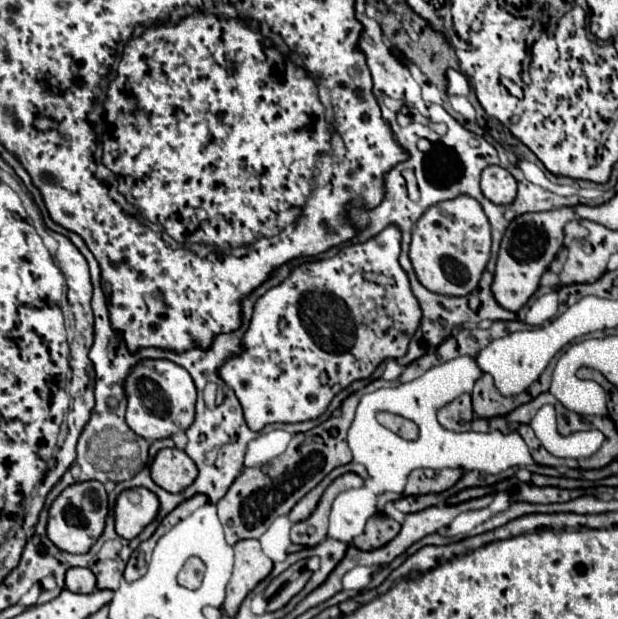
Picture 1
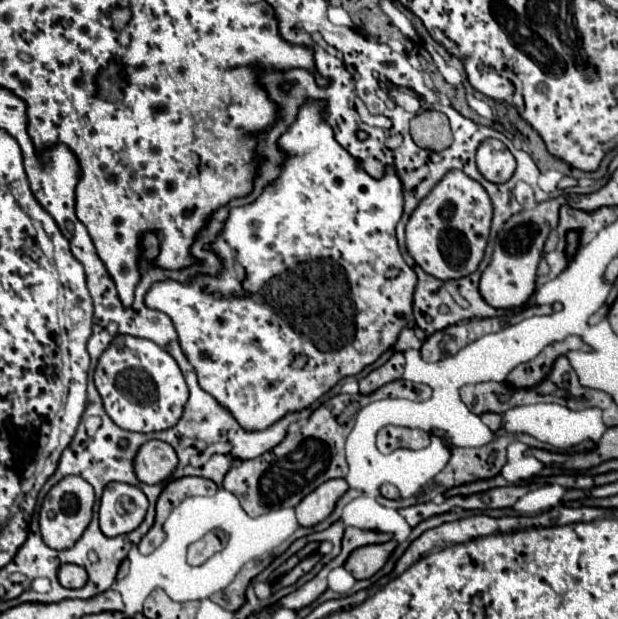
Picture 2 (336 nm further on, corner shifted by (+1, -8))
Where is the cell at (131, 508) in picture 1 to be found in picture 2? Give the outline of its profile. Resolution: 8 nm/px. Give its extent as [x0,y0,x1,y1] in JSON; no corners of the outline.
[100,482,148,536]

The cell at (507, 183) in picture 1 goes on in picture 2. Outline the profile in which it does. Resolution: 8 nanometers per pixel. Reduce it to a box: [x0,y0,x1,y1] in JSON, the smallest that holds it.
[476,138,516,184]

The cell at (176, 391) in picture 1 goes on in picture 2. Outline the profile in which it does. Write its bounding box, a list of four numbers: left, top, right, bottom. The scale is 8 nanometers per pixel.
[94,336,188,432]

